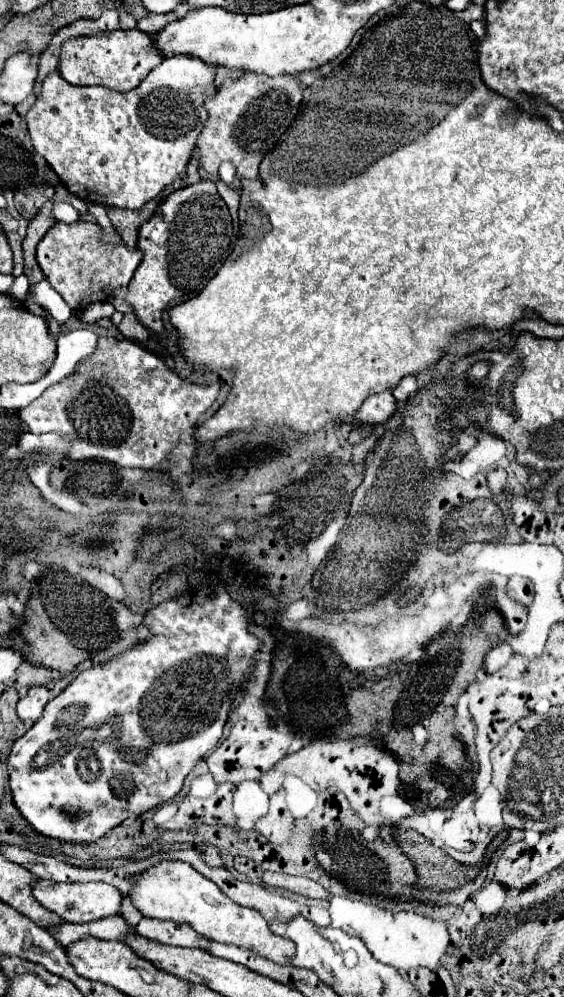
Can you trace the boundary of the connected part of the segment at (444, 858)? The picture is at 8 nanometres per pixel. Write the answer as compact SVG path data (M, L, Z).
M398 831L396 843L404 855L414 863L418 885L428 889L456 889L466 881L474 879L482 865L462 865L446 855L440 847L432 845L418 831Z

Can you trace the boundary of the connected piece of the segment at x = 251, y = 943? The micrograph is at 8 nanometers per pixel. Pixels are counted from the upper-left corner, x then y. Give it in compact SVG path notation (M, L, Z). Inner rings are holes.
M160 861L148 871L142 871L138 875L132 875L130 879L130 893L134 907L144 917L154 919L168 919L174 923L188 923L196 933L204 935L206 939L214 939L220 943L232 943L246 949L252 949L254 953L264 955L266 959L274 963L288 965L288 957L294 955L292 941L288 939L276 939L276 935L270 931L266 919L250 907L242 907L228 899L220 891L216 883L200 875L192 865L182 861Z

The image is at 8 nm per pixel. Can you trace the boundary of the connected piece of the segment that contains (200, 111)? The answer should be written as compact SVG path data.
M172 55L156 65L148 77L128 93L118 93L106 87L68 85L60 73L54 71L44 79L42 93L26 115L32 145L38 155L46 157L66 189L80 199L110 207L140 209L162 189L186 175L192 147L196 145L208 117L202 95L216 89L216 71L218 67L208 67L208 63L200 63L200 59L192 55Z

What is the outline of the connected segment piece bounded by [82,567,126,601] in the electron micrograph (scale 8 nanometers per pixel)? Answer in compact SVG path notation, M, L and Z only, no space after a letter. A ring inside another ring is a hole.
M84 567L82 573L84 573L84 579L86 579L92 587L100 589L100 591L106 593L108 597L112 597L112 599L116 599L116 601L122 601L122 599L126 597L120 581L118 581L112 573L108 573L108 571L100 569L100 567Z

